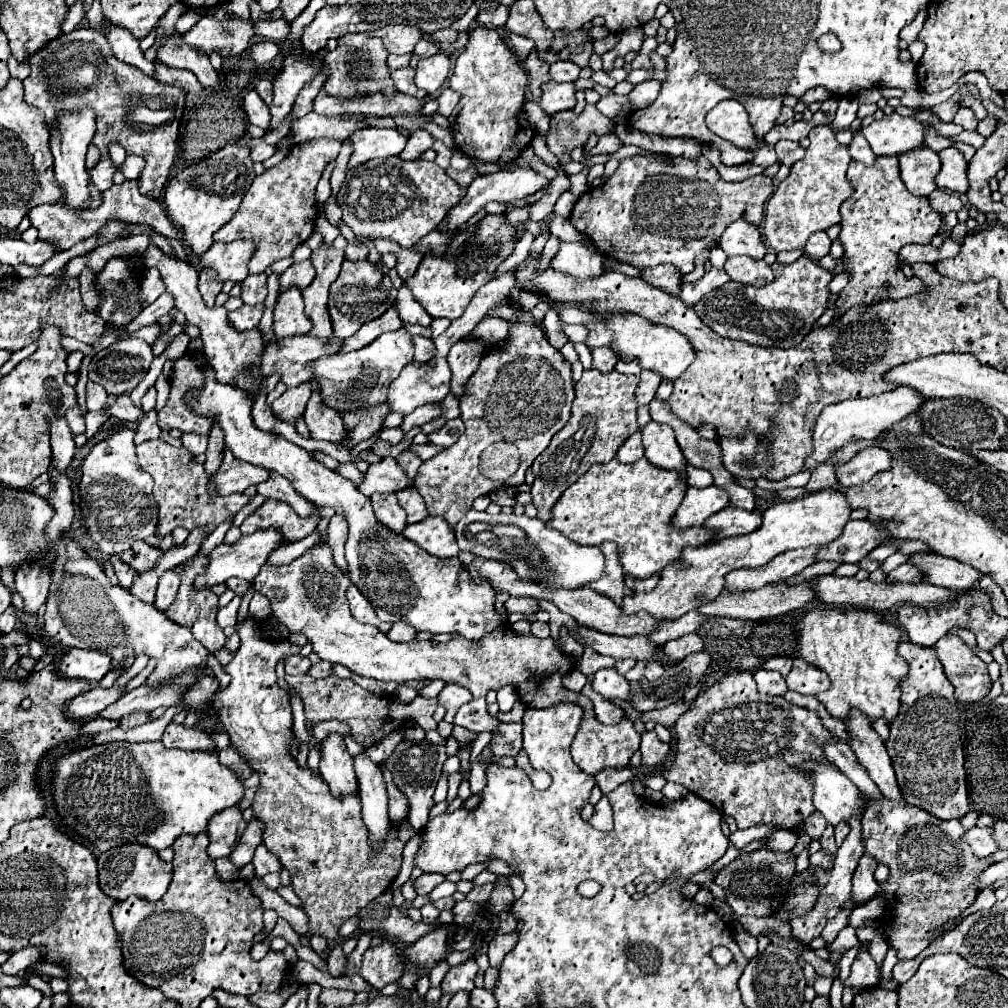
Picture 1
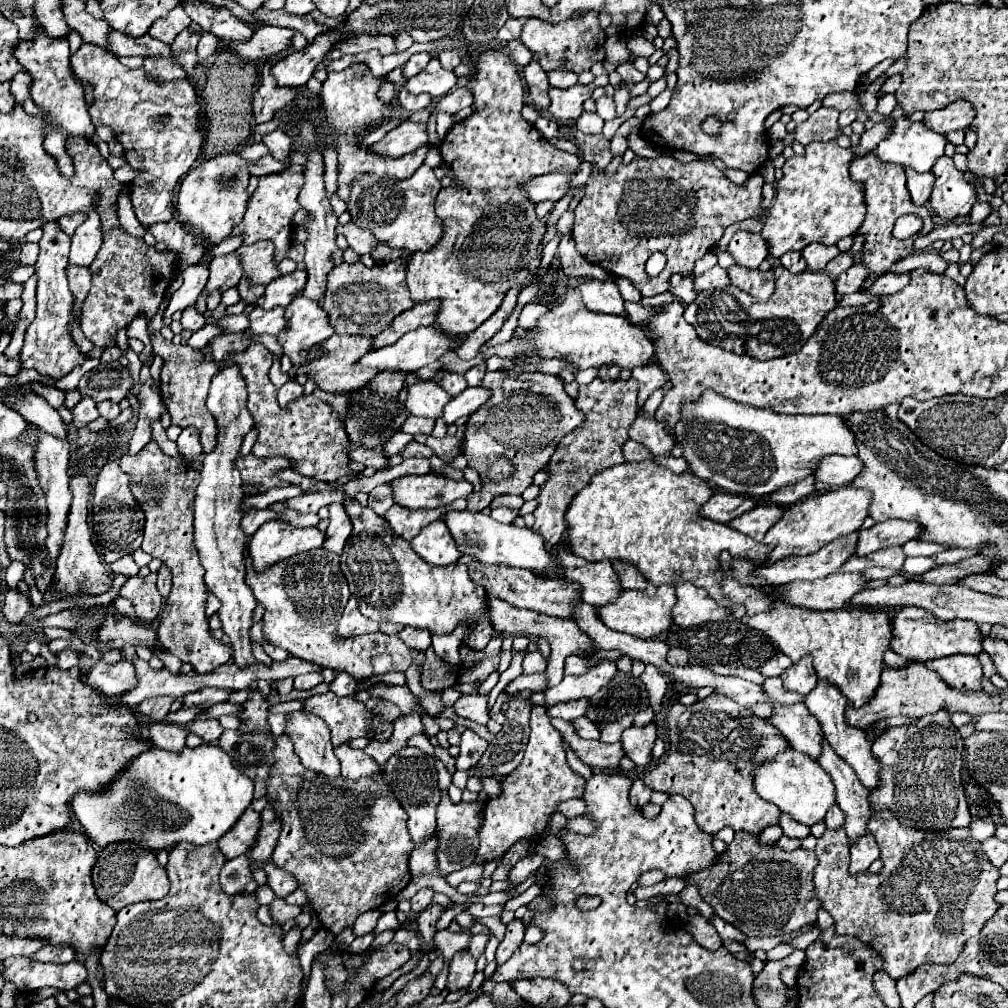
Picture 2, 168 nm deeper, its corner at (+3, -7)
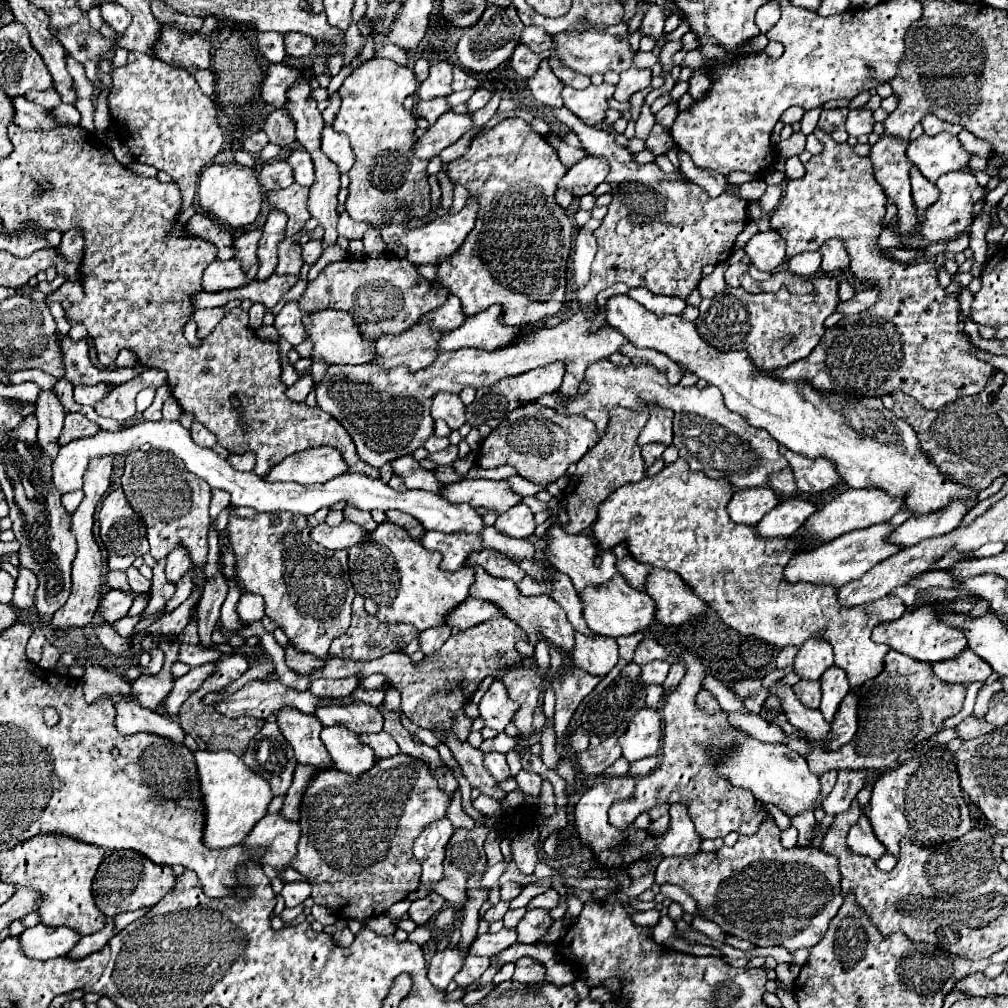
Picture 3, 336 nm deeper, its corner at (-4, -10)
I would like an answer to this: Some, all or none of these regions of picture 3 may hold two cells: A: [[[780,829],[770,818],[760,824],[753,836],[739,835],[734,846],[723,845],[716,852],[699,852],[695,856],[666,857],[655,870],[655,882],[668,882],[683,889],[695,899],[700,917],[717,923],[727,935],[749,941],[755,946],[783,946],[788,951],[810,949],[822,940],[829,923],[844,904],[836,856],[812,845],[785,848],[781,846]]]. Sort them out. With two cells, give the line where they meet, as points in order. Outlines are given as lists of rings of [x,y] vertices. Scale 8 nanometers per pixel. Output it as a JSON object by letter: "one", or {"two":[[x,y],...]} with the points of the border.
{"A":"one"}

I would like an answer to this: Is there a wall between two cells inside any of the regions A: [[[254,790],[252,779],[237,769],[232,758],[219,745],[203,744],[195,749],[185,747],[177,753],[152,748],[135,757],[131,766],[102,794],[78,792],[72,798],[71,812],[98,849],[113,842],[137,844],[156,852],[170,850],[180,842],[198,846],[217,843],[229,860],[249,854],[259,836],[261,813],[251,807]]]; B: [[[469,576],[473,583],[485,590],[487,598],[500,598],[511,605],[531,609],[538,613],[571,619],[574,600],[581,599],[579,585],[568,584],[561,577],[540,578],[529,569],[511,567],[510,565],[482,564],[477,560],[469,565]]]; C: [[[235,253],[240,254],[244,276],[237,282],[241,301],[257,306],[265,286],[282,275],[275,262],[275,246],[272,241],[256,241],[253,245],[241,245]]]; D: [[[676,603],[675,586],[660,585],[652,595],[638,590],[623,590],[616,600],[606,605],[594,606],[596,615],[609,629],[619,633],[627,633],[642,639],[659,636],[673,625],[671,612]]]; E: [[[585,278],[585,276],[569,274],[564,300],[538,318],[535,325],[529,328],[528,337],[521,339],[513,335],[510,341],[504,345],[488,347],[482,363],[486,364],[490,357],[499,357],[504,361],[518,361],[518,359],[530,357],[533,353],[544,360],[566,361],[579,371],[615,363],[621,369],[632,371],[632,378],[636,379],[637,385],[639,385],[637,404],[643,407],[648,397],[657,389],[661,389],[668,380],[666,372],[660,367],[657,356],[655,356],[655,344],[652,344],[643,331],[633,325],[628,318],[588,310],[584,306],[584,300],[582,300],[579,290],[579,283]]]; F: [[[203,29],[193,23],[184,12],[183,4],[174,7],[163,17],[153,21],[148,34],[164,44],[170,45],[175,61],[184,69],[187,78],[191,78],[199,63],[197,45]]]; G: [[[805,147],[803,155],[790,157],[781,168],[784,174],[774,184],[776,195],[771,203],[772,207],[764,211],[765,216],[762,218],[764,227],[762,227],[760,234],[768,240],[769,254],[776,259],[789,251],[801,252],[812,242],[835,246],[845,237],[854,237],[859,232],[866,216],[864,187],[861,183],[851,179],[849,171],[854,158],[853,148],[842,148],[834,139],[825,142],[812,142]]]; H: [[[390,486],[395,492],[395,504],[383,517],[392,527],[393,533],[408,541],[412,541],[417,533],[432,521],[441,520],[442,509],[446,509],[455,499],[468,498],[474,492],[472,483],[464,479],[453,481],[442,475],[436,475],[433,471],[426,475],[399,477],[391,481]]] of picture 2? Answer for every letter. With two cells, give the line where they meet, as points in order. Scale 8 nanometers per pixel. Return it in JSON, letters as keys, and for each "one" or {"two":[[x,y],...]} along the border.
{"A":{"two":[[250,807],[233,824],[217,842]]},"B":"one","C":{"two":[[244,275],[247,275],[252,282],[264,286]]},"D":"one","E":{"two":[[654,356],[647,363],[630,369]]},"F":{"two":[[192,21],[180,33],[170,45]]},"G":"one","H":{"two":[[395,504],[402,504],[410,508],[439,507],[441,509]]}}

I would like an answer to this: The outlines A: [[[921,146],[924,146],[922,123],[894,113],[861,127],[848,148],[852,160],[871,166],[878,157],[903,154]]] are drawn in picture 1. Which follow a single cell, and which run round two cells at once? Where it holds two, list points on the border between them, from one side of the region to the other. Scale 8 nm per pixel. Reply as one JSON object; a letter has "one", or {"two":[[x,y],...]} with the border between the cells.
{"A":{"two":[[860,131],[859,133],[878,156]]}}

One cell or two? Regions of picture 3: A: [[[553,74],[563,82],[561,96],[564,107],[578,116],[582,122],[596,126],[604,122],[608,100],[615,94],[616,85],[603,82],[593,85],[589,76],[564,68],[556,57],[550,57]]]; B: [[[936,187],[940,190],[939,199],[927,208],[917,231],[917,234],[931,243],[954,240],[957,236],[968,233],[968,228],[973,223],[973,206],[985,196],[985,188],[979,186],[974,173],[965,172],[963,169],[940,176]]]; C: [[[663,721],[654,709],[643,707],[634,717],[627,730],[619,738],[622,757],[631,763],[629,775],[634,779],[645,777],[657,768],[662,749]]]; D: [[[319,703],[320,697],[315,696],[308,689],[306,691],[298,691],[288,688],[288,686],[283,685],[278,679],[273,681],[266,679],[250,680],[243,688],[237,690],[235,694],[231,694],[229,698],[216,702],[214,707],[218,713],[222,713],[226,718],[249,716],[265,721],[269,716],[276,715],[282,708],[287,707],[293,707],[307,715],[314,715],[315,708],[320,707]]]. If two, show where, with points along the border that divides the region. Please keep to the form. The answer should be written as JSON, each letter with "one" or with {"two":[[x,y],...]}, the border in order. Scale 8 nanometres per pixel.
{"A":{"two":[[591,84],[584,88],[564,85]]},"B":"one","C":{"two":[[658,756],[650,755],[631,763]]},"D":"one"}

